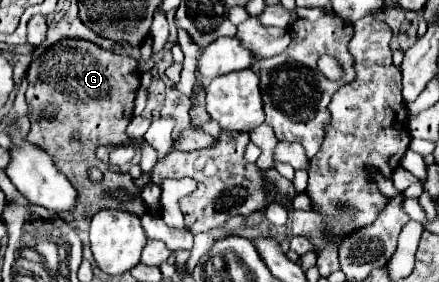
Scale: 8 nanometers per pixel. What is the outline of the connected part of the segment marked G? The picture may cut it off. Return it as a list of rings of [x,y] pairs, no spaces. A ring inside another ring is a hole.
[[[64,38],[54,46],[46,48],[42,56],[36,56],[28,66],[26,80],[28,80],[28,118],[32,122],[32,130],[28,134],[34,146],[40,146],[48,152],[54,166],[68,176],[68,180],[78,190],[78,202],[72,212],[60,214],[76,230],[88,230],[92,216],[100,208],[126,208],[138,216],[146,212],[140,198],[132,198],[128,204],[120,200],[104,200],[112,190],[128,190],[134,194],[136,186],[132,178],[124,180],[90,180],[90,168],[98,168],[104,172],[102,162],[96,156],[98,146],[116,146],[124,144],[126,140],[126,126],[134,116],[134,92],[138,90],[140,76],[134,76],[134,68],[138,62],[130,56],[116,54],[110,50],[100,48],[98,44],[82,38]],[[38,62],[44,62],[42,66]],[[80,132],[80,142],[72,142],[70,134]]]

